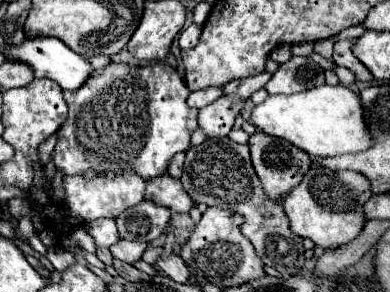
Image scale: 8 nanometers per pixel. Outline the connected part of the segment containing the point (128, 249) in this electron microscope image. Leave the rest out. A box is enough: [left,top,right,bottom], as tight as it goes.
[111,240,147,264]

